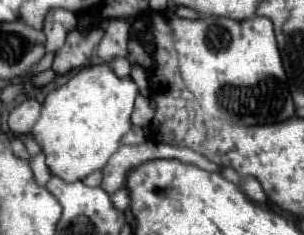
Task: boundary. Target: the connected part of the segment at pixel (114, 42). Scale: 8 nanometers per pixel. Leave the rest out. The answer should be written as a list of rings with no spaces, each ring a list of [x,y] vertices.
[[[125,18],[111,20],[107,24],[107,44],[97,48],[99,58],[111,62],[117,56],[127,58],[127,38],[129,38],[129,24]]]

